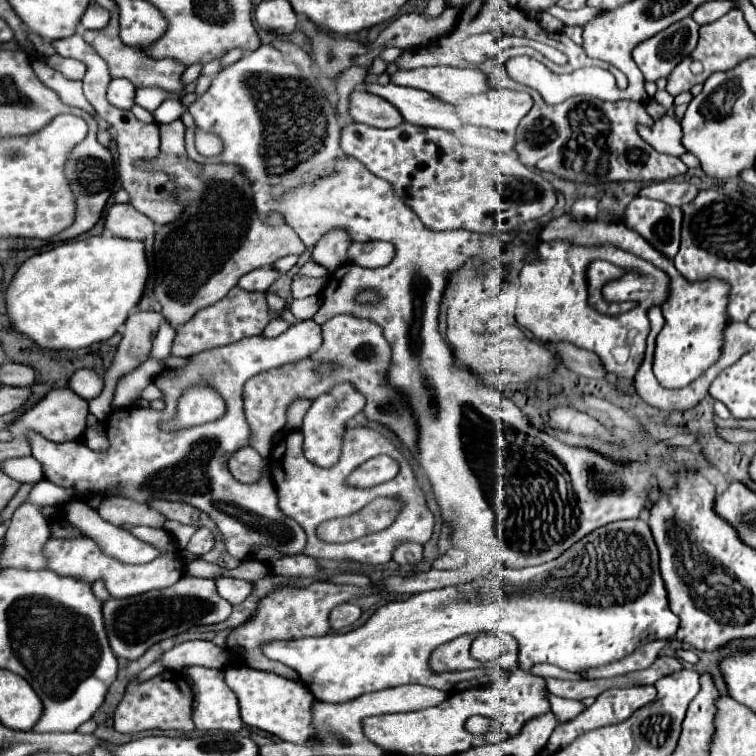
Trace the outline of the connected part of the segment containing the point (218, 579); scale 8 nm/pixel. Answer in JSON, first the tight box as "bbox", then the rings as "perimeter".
{"bbox":[215,576,249,604],"perimeter":[[[215,576],[215,586],[219,596],[231,602],[231,604],[241,604],[249,596],[249,582],[231,578],[231,576]]]}

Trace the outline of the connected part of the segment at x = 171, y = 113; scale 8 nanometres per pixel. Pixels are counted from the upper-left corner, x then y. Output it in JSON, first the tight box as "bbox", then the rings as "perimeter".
{"bbox":[153,100,187,124],"perimeter":[[[165,100],[165,102],[153,112],[153,116],[155,116],[155,122],[157,122],[157,124],[169,124],[169,122],[177,120],[185,110],[187,110],[187,108],[181,104],[181,100]]]}

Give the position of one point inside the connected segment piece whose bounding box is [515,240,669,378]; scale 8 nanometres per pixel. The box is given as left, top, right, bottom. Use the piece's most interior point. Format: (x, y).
(553, 297)

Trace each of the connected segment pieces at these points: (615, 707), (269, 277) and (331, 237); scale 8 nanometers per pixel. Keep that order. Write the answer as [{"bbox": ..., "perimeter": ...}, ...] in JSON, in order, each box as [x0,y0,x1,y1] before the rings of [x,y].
[{"bbox":[546,686,655,754],"perimeter":[[[633,686],[633,688],[613,688],[613,690],[605,690],[601,696],[597,696],[597,702],[593,706],[589,706],[587,710],[583,710],[579,716],[575,716],[569,722],[563,722],[555,728],[555,732],[551,734],[549,742],[546,744],[546,749],[554,754],[560,749],[571,744],[577,736],[593,730],[593,728],[603,728],[603,726],[613,726],[613,724],[621,724],[623,720],[627,720],[637,708],[649,704],[655,700],[655,686]]]},{"bbox":[239,268,279,292],"perimeter":[[[257,268],[257,270],[249,272],[249,274],[245,274],[239,280],[239,286],[247,288],[247,290],[265,292],[277,278],[279,278],[279,270],[275,270],[275,268]]]},{"bbox":[311,230,351,272],"perimeter":[[[331,230],[311,250],[311,258],[313,258],[313,262],[325,266],[329,272],[335,272],[339,266],[343,266],[347,262],[347,248],[349,248],[349,244],[351,244],[351,240],[349,240],[347,232]]]}]

